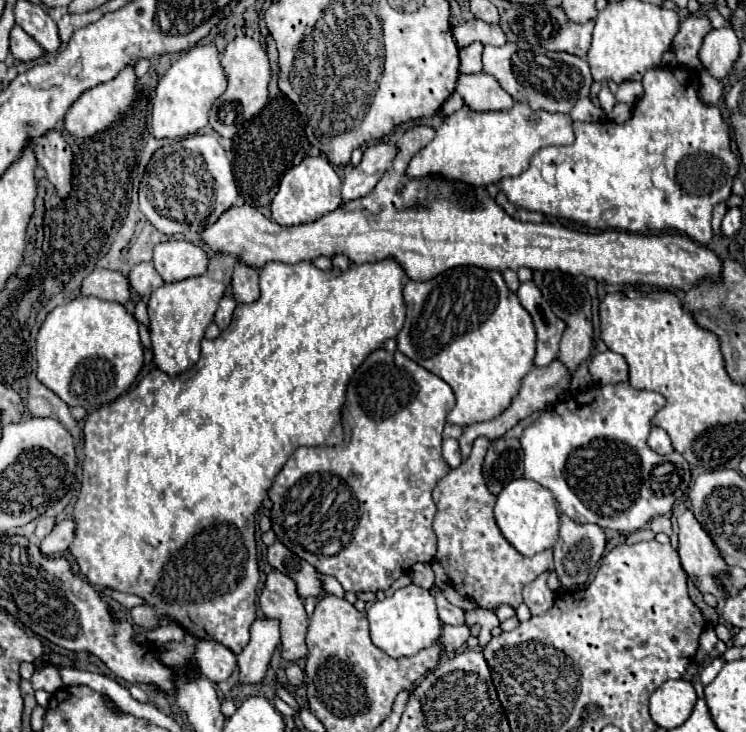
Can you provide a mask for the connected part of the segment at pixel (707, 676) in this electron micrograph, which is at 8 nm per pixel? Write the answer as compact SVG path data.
M721 657L713 660L708 666L704 666L700 673L700 680L704 686L710 684L710 680L715 678L718 672L721 670L725 661Z

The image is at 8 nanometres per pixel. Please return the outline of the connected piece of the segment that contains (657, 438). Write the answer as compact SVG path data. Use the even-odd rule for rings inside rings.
M652 428L650 436L648 436L648 446L654 452L658 452L658 454L670 454L670 452L674 452L668 434L662 428Z

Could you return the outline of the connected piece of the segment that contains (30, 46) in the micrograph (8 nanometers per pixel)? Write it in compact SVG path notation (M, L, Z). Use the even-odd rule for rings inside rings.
M20 26L12 28L12 32L10 32L10 54L16 60L28 62L28 60L38 58L42 52L44 52L42 46L32 36L28 36Z

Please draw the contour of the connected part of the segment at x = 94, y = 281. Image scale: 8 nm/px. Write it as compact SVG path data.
M96 268L82 280L80 288L82 296L96 296L106 302L120 302L124 304L130 298L130 284L128 278L120 272Z

